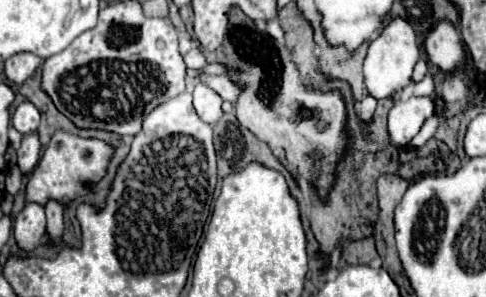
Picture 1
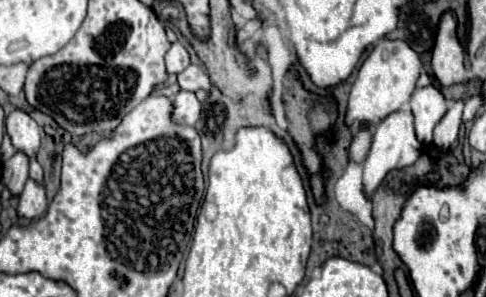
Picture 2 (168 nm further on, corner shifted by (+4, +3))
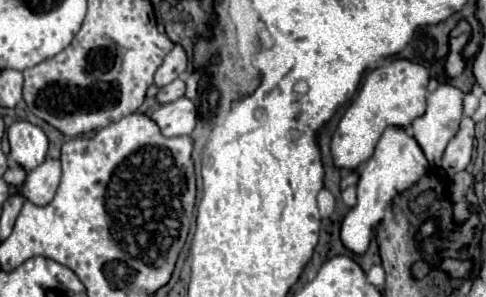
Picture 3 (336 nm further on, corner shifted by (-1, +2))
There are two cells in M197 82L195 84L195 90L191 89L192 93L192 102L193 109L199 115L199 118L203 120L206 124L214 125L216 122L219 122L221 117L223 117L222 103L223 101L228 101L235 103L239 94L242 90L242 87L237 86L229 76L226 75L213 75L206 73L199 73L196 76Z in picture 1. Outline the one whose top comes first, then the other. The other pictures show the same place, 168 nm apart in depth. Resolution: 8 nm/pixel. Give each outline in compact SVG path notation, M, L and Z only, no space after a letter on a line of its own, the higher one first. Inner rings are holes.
M199 73L198 76L196 76L196 80L202 84L206 84L206 86L219 94L219 97L221 97L223 101L227 100L230 103L236 102L242 90L242 87L237 86L237 84L226 75Z
M195 82L195 90L191 89L193 109L206 124L214 125L223 117L223 99L206 84Z

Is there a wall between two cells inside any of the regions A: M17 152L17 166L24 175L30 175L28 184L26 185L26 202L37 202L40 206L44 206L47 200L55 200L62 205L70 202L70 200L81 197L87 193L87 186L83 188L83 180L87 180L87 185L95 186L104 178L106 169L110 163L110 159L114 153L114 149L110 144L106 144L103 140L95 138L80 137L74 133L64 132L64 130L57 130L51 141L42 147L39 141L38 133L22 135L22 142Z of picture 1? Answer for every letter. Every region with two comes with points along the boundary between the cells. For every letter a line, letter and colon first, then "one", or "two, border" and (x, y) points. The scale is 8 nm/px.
A: two, border (43, 148), (40, 158), (30, 175)

